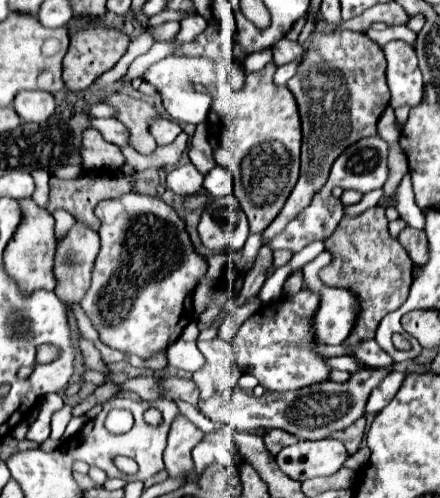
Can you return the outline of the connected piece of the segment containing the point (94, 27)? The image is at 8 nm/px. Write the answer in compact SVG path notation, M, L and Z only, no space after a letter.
M90 22L88 26L76 30L70 36L70 48L64 56L64 82L70 92L86 90L98 76L102 76L106 70L110 70L126 52L130 44L130 36L118 28L104 26L100 22Z

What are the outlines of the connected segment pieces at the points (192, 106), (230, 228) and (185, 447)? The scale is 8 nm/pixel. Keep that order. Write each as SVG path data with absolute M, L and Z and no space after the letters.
M166 56L164 60L160 60L160 62L154 62L152 66L148 66L148 70L142 74L142 80L146 80L146 82L150 82L150 84L154 84L158 90L160 90L160 96L162 96L162 104L164 104L164 108L166 108L166 112L168 112L168 116L174 120L174 122L192 122L192 124L200 124L200 122L204 122L207 120L208 113L211 108L212 101L209 101L209 110L208 106L204 106L204 98L200 100L200 92L192 92L190 90L190 86L194 84L194 82L200 82L200 84L210 84L212 82L212 78L214 78L214 62L210 60L210 58L206 58L206 56Z
M232 194L208 202L198 224L198 236L202 246L212 252L242 250L248 238L248 220Z
M178 414L170 426L164 464L170 476L182 476L192 470L192 448L204 440L204 432L196 428L184 414Z

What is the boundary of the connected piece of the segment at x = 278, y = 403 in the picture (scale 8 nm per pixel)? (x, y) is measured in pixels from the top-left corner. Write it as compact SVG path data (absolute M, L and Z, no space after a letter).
M370 368L352 374L348 384L330 382L314 384L312 388L302 388L300 392L266 392L264 396L256 398L244 390L234 390L230 396L214 394L208 400L198 404L198 410L204 412L210 420L216 420L224 426L232 426L236 430L254 430L254 428L280 428L294 434L298 440L322 440L328 438L332 432L348 428L364 414L364 404L376 384L384 380L394 368Z

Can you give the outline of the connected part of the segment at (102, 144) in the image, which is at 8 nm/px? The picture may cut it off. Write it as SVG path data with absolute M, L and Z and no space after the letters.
M88 128L82 136L84 144L84 168L118 168L126 164L122 148L104 140L100 132Z

